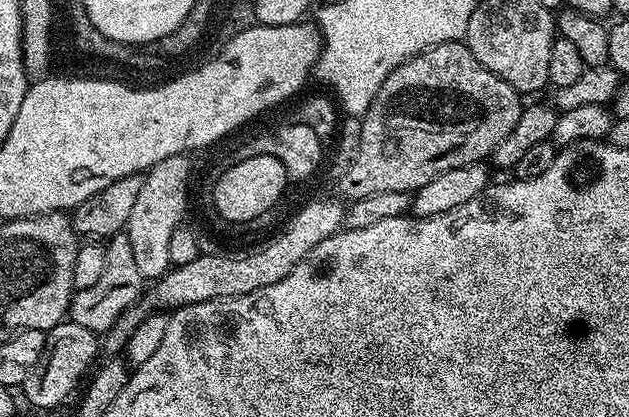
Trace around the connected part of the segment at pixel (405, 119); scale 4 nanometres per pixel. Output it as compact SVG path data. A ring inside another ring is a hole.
M465 41L427 46L386 77L368 112L362 115L359 151L352 166L337 179L338 190L343 194L341 197L355 202L364 196L373 196L375 192L410 194L452 168L481 163L489 159L496 144L516 128L523 109L523 95L514 90L512 84L500 80L500 76L488 72L488 68L472 56Z

